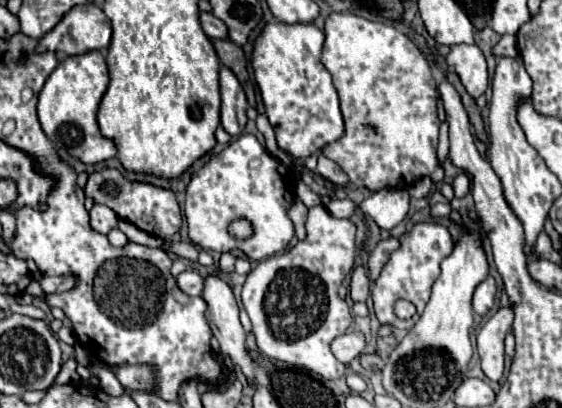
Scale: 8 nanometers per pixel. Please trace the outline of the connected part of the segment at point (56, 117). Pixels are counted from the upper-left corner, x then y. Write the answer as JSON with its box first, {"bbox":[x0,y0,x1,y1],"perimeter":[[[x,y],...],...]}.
{"bbox":[37,51,117,163],"perimeter":[[[89,51],[83,55],[67,57],[59,61],[55,71],[47,77],[41,93],[37,115],[45,135],[59,147],[65,149],[71,157],[77,157],[83,163],[99,163],[115,157],[117,147],[113,139],[105,139],[97,125],[97,109],[103,93],[109,85],[107,63],[101,51]]]}

